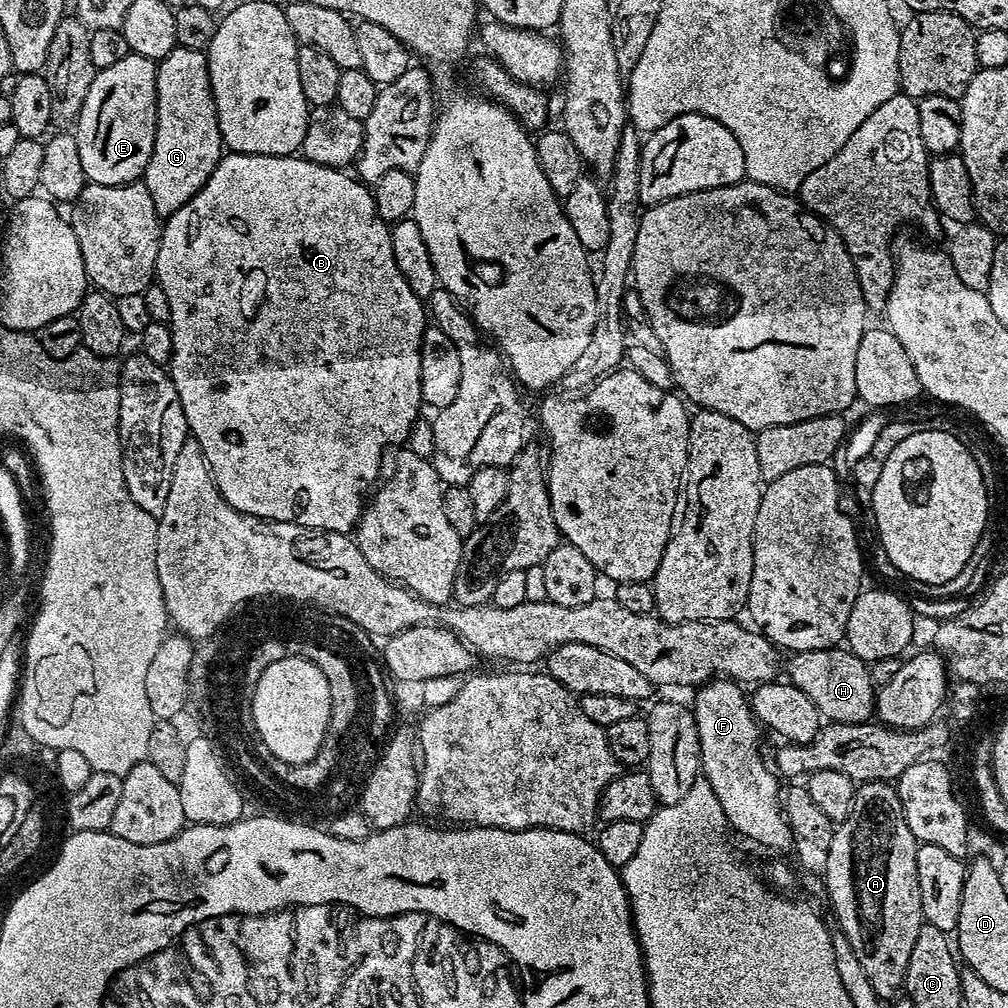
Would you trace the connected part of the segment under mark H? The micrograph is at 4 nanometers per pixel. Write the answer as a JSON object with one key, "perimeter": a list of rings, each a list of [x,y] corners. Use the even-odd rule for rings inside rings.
{"perimeter":[[[847,647],[823,648],[798,652],[787,657],[787,679],[800,688],[825,721],[838,724],[862,724],[873,719],[876,710],[877,685],[872,683],[869,665],[857,658]]]}

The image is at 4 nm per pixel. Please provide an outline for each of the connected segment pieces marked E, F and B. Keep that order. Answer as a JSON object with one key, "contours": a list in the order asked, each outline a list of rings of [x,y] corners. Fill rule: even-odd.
{"contours":[[[[130,54],[114,62],[114,66],[99,69],[94,82],[90,82],[90,90],[86,90],[86,102],[82,102],[82,110],[74,121],[74,135],[78,142],[78,155],[82,158],[82,170],[91,183],[118,186],[131,184],[143,177],[154,150],[157,67],[155,60]]],[[[713,678],[697,687],[696,701],[690,704],[692,722],[696,725],[696,743],[700,746],[700,771],[703,779],[708,780],[718,798],[722,802],[722,810],[728,819],[731,831],[741,832],[748,840],[761,844],[764,848],[773,848],[776,852],[784,852],[794,844],[792,827],[784,816],[782,807],[782,784],[777,773],[764,761],[760,753],[760,732],[762,725],[756,719],[749,697],[744,696],[745,689],[737,681],[727,678]]],[[[228,152],[221,155],[206,186],[202,186],[202,190],[198,190],[198,194],[194,194],[186,206],[163,221],[154,277],[155,283],[166,290],[166,298],[172,300],[170,327],[174,350],[170,375],[186,414],[191,439],[202,446],[202,454],[212,468],[212,477],[216,479],[222,498],[226,498],[234,510],[263,520],[345,534],[355,529],[356,521],[360,518],[360,495],[364,491],[367,493],[381,479],[380,463],[383,460],[385,463],[386,453],[393,446],[403,445],[407,441],[409,430],[421,415],[420,347],[426,327],[425,301],[410,290],[406,278],[402,278],[402,270],[398,270],[398,262],[394,262],[394,246],[390,246],[392,230],[378,214],[372,197],[373,189],[363,179],[355,180],[348,174],[339,168],[327,168],[305,160],[300,154],[263,156]]]]}

